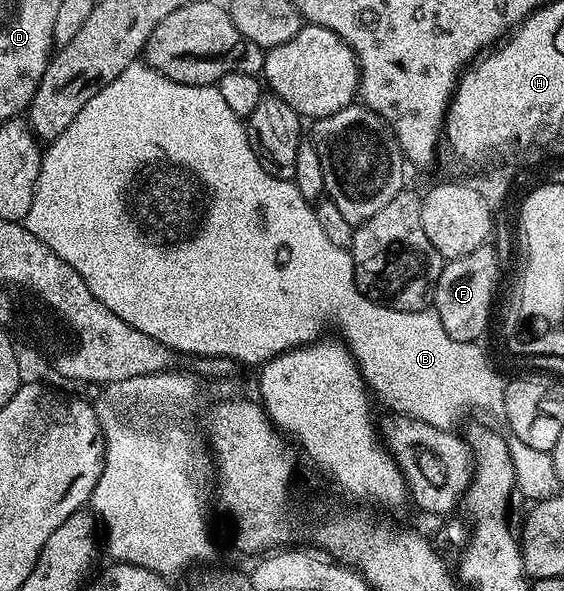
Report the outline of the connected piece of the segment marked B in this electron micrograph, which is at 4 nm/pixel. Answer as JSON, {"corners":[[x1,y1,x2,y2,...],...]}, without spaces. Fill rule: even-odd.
{"corners":[[135,61,116,77,80,113,76,113,76,121,64,129,59,139,53,140,45,148,42,157,42,172,36,185,36,193,32,197,32,209,28,209,24,226,31,231,56,257,63,259,92,289,92,293,108,309,128,325,140,329,140,333,148,333,156,341,173,348,174,351,186,357,195,355,219,355,234,360,235,364,255,363,261,365,267,359,275,359,286,351,293,351,295,347,307,346,319,338,318,335,326,327,326,315,334,319,336,326,342,330,349,352,358,364,358,372,365,379,367,388,375,396,378,395,390,406,391,412,407,415,413,419,424,421,433,427,453,428,454,418,468,407,479,407,482,411,502,411,503,380,494,376,490,363,484,352,478,348,477,342,465,343,448,337,448,329,440,325,440,317,432,309,420,311,397,311,391,307,383,307,374,302,356,285,354,280,354,258,349,250,336,248,324,235,324,228,320,225,314,212,311,200,305,199,296,189,296,185,289,179,272,177,260,165,256,153,250,144,250,136,246,133,246,124,238,118,232,109,220,97,217,86,189,87,166,79,160,72,147,67,145,62]]}

